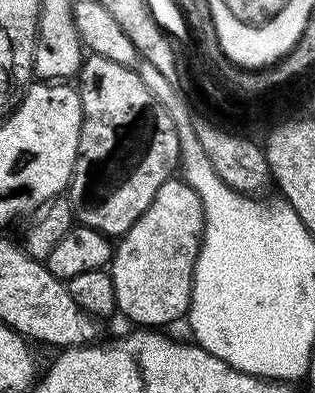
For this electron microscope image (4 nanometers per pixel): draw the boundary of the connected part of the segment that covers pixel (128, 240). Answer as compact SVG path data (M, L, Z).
M170 179L155 191L151 207L139 215L139 219L116 242L111 262L115 283L117 313L130 317L137 327L165 327L189 312L189 300L193 294L193 272L197 266L197 254L201 251L201 235L205 231L205 212L195 190L184 179Z

